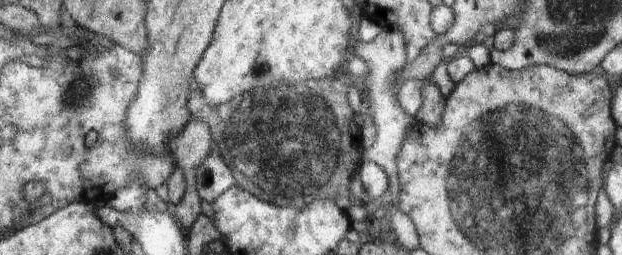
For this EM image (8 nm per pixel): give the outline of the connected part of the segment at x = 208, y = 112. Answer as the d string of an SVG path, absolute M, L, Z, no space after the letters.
M337 76L323 80L303 80L303 82L297 80L287 82L281 78L279 82L275 80L265 84L267 84L265 90L251 88L243 92L243 96L237 96L237 100L227 100L225 104L209 104L207 98L201 94L201 88L193 82L190 84L187 108L192 118L198 118L209 125L210 131L213 132L212 154L220 155L229 166L235 178L235 185L263 202L271 202L275 206L282 207L303 208L319 198L330 201L351 198L349 180L353 172L360 170L364 163L364 147L361 143L361 128L357 124L351 124L354 112L351 112L347 102L349 84Z

